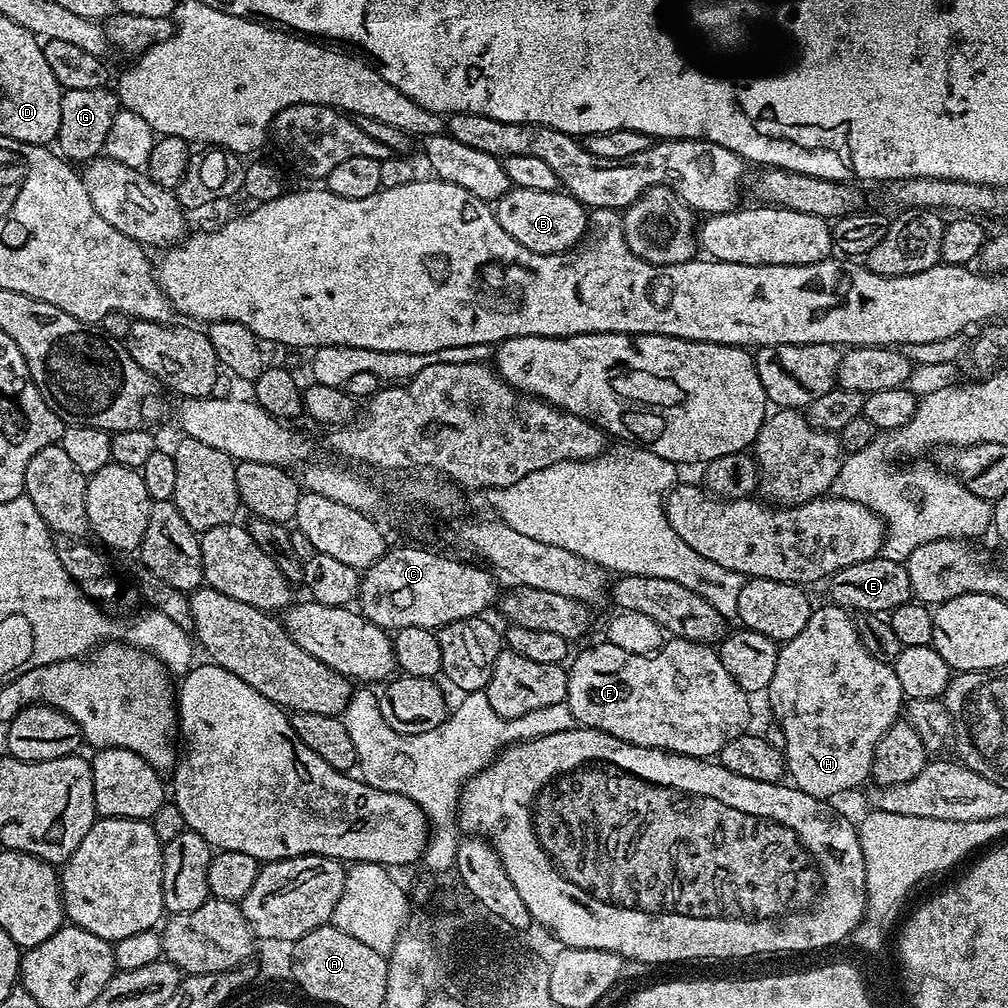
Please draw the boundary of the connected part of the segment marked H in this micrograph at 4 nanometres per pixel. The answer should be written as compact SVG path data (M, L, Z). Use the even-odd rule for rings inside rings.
M824 602L821 608L820 605L813 607L810 622L806 622L806 626L802 626L802 630L798 634L794 634L794 638L783 641L779 645L779 649L778 666L774 666L774 678L770 678L766 699L768 699L769 706L772 707L773 714L771 715L779 721L782 730L786 734L786 746L783 750L783 756L787 775L790 778L792 775L791 783L795 787L801 788L806 794L825 802L831 801L833 799L831 796L836 796L839 792L848 792L851 788L858 787L859 784L869 783L872 775L872 763L874 762L874 750L878 746L882 734L886 734L889 726L897 723L899 716L896 715L899 712L901 715L902 705L906 700L902 686L898 686L898 674L894 674L892 665L874 658L874 654L870 654L865 650L856 629L856 621L850 615L849 609L840 608L837 604L831 602Z

